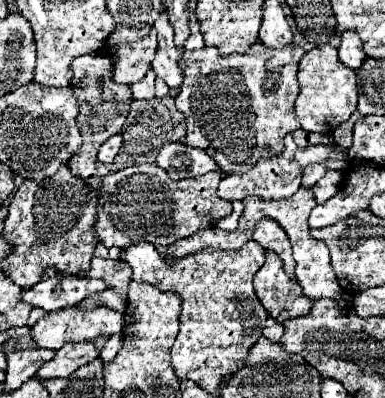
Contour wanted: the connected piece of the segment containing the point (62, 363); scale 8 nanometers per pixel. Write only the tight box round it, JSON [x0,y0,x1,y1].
[38,342,98,378]

